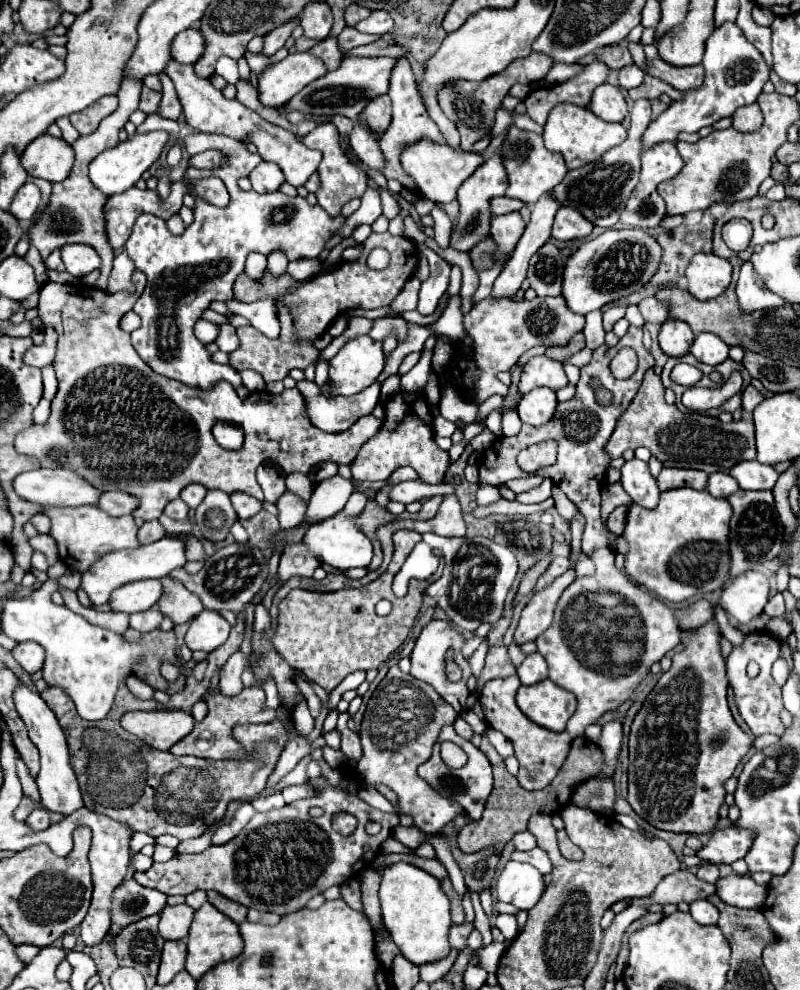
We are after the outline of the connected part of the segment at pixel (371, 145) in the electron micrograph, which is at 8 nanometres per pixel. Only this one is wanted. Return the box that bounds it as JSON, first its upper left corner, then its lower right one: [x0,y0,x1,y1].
[350,124,384,170]

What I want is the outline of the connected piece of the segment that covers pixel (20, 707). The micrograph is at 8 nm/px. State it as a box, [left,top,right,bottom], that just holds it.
[14,680,82,814]

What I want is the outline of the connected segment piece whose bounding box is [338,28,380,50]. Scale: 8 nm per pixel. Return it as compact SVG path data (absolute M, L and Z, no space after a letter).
M344 28L342 34L338 36L338 42L340 42L340 48L342 50L352 50L352 48L358 48L358 46L364 46L364 44L370 44L374 40L378 40L380 36L366 36L362 32L356 32L354 28Z

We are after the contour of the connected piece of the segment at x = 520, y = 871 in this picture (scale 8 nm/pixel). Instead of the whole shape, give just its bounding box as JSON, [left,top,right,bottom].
[496,862,544,910]

